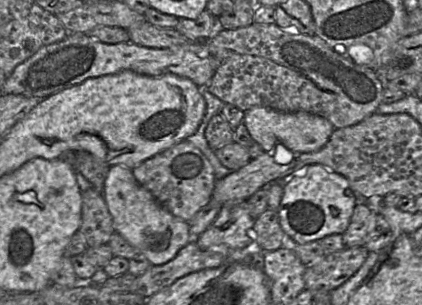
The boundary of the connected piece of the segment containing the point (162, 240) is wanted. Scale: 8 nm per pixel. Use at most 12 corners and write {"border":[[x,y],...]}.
{"border":[[109,167],[114,231],[151,265],[193,239],[132,169]]}

